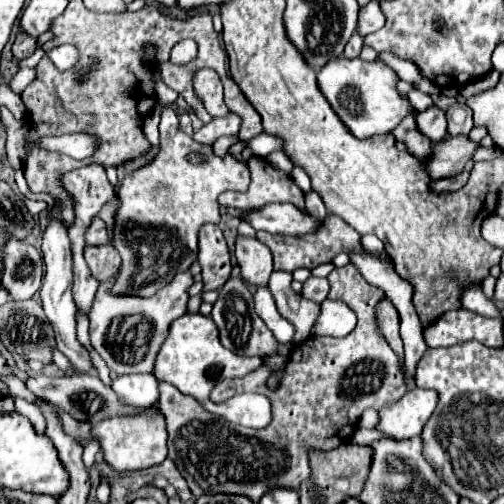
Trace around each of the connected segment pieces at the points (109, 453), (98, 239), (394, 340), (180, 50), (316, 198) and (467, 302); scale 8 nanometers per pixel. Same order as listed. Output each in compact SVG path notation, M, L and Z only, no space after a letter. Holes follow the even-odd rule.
M152 406L146 412L132 414L126 418L108 418L106 422L100 422L92 428L92 438L100 438L100 446L102 446L106 462L118 472L156 466L164 462L166 452L168 452L166 450L166 424L158 406ZM160 436L164 438L158 440Z
M94 218L94 222L90 222L90 230L86 230L86 244L90 246L106 244L106 224L100 218Z
M382 298L376 304L374 310L376 310L378 332L386 338L386 342L390 344L390 348L398 354L398 360L404 362L404 348L402 348L402 338L400 338L400 332L398 332L400 318L398 318L398 312L396 312L394 304L388 298Z
M181 40L172 49L170 62L172 64L186 65L196 58L197 51L197 44L194 40Z
M310 190L310 192L306 194L306 210L308 210L310 214L318 216L318 218L326 218L326 214L328 214L328 210L326 210L320 194L314 192L314 190Z
M470 284L470 286L466 286L466 288L462 290L462 294L460 294L460 304L462 304L462 308L472 310L472 312L478 312L478 314L482 314L482 316L500 318L498 308L484 296L482 286L478 286L478 284Z

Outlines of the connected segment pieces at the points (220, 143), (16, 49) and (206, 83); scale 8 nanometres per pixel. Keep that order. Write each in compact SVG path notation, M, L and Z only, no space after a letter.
M222 136L222 138L218 138L216 142L214 142L214 154L218 154L218 156L226 156L228 154L228 150L230 150L230 146L232 144L236 144L238 142L238 136Z
M20 30L18 36L16 36L16 42L14 42L14 46L12 46L14 56L16 56L16 58L28 58L34 50L36 50L36 40Z
M210 68L200 70L194 76L194 88L196 94L200 96L200 100L206 104L206 110L212 116L226 116L230 114L228 106L224 104L224 96L222 96L222 82L218 78L218 74Z

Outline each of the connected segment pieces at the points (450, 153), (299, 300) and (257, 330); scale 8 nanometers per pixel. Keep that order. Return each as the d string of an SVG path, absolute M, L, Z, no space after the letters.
M448 136L434 144L434 154L426 162L426 168L434 180L444 176L456 176L464 170L464 164L480 148L480 142L472 142L468 136Z
M274 270L270 274L270 282L268 288L276 300L278 312L288 318L294 326L296 326L296 334L300 338L306 338L312 330L312 324L316 322L318 316L318 304L312 300L304 300L300 294L296 294L290 286L292 282L292 274L290 272L282 272L282 270Z
M230 276L228 282L218 290L218 300L212 306L212 320L216 322L220 330L220 342L224 348L230 348L236 354L242 356L266 356L266 354L280 354L288 356L290 354L290 344L282 346L274 340L262 318L254 312L254 302L252 302L252 290L250 286L240 278L240 276Z

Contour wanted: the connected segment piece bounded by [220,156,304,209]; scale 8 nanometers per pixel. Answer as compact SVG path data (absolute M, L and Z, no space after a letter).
M258 156L248 160L248 168L252 176L250 188L244 194L226 190L220 196L220 204L253 204L251 208L256 209L270 202L292 202L298 208L304 208L304 192L286 172L274 168Z

